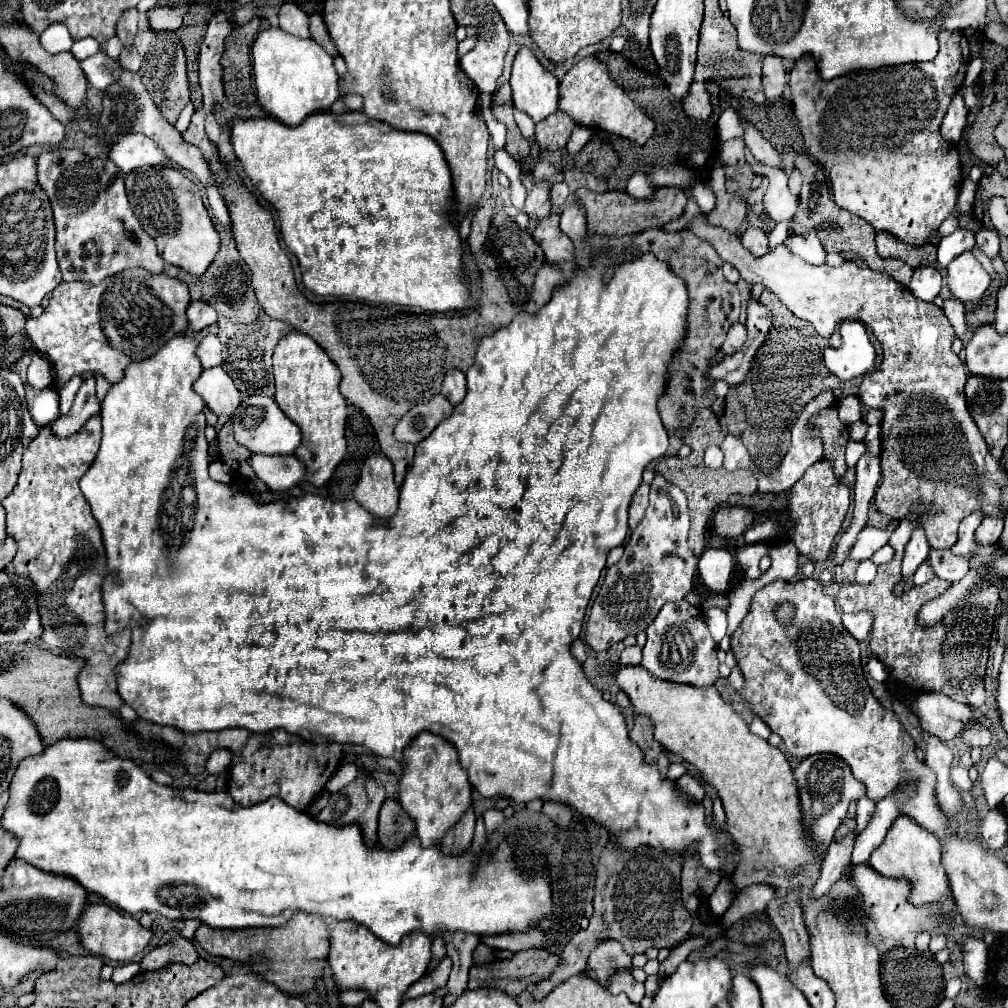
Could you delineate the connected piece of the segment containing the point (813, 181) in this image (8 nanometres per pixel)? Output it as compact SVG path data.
M800 153L796 157L796 169L802 173L802 189L798 195L798 211L792 217L792 221L788 223L788 235L808 235L808 233L816 233L822 247L828 253L844 253L844 251L854 251L858 253L870 269L880 271L880 273L888 273L894 281L898 281L900 285L908 285L912 279L912 267L906 265L900 259L880 259L880 255L876 253L876 243L874 243L874 235L876 231L872 229L872 225L868 225L868 221L864 221L858 215L848 213L846 209L838 207L832 199L830 193L830 185L826 179L826 171L824 167L820 167L818 163L814 163L808 155Z

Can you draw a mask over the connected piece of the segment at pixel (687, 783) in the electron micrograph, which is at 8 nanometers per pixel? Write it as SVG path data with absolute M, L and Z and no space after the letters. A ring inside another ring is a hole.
M684 773L678 779L678 787L684 789L684 793L688 793L690 797L694 797L696 801L702 801L704 799L704 787L702 787L702 783L692 773Z

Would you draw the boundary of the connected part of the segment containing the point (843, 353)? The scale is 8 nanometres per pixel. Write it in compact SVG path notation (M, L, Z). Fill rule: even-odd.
M844 321L838 331L841 345L825 348L823 360L826 367L840 379L870 373L874 369L876 353L864 325L858 321Z

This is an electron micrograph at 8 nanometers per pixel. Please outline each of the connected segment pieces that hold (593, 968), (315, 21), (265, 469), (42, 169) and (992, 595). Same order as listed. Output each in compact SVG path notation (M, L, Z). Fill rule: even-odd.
M602 939L590 953L584 971L590 973L592 979L596 979L600 985L606 985L612 975L632 971L632 955L624 951L620 941Z
M318 13L310 15L310 33L312 33L312 39L316 39L332 57L338 57L338 49L330 39L330 33L326 29L326 23L324 23L322 15L318 15Z
M250 455L250 467L272 491L286 491L304 479L304 465L294 455Z
M56 147L50 151L42 151L36 157L36 167L38 167L38 185L46 191L54 211L56 255L58 255L58 265L60 265L64 281L100 283L108 275L114 275L130 267L142 267L150 273L164 271L166 263L156 251L154 239L144 231L144 227L132 213L128 195L124 189L124 175L120 173L120 169L116 169L116 165L110 159L88 157L82 149L76 149L76 147L70 147L70 149Z
M902 519L900 525L890 535L890 545L894 547L894 557L878 565L878 575L870 585L844 585L836 597L842 611L860 613L870 611L874 617L870 633L870 649L886 665L888 673L914 689L922 691L940 691L954 701L980 701L980 707L986 701L984 675L988 665L990 637L994 629L994 619L998 615L998 589L978 589L968 597L960 599L952 611L932 627L918 623L918 613L926 601L940 597L950 589L952 583L934 577L926 585L910 585L900 595L894 593L896 585L902 581L901 563L904 549L912 529L920 527L916 519Z

